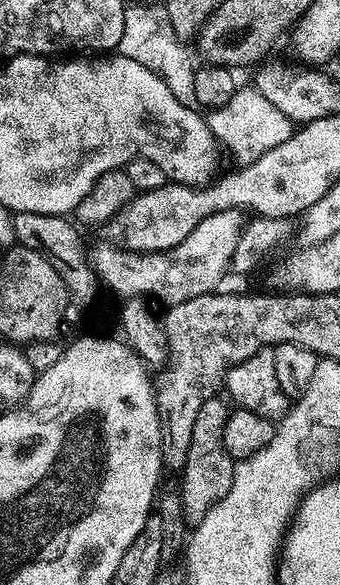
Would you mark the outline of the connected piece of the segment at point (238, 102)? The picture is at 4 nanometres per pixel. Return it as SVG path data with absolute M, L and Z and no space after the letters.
M238 89L226 105L209 112L208 122L215 138L225 148L227 146L242 165L256 161L278 145L284 145L284 141L288 141L296 130L295 124L288 117L284 117L280 109L272 107L253 89Z

